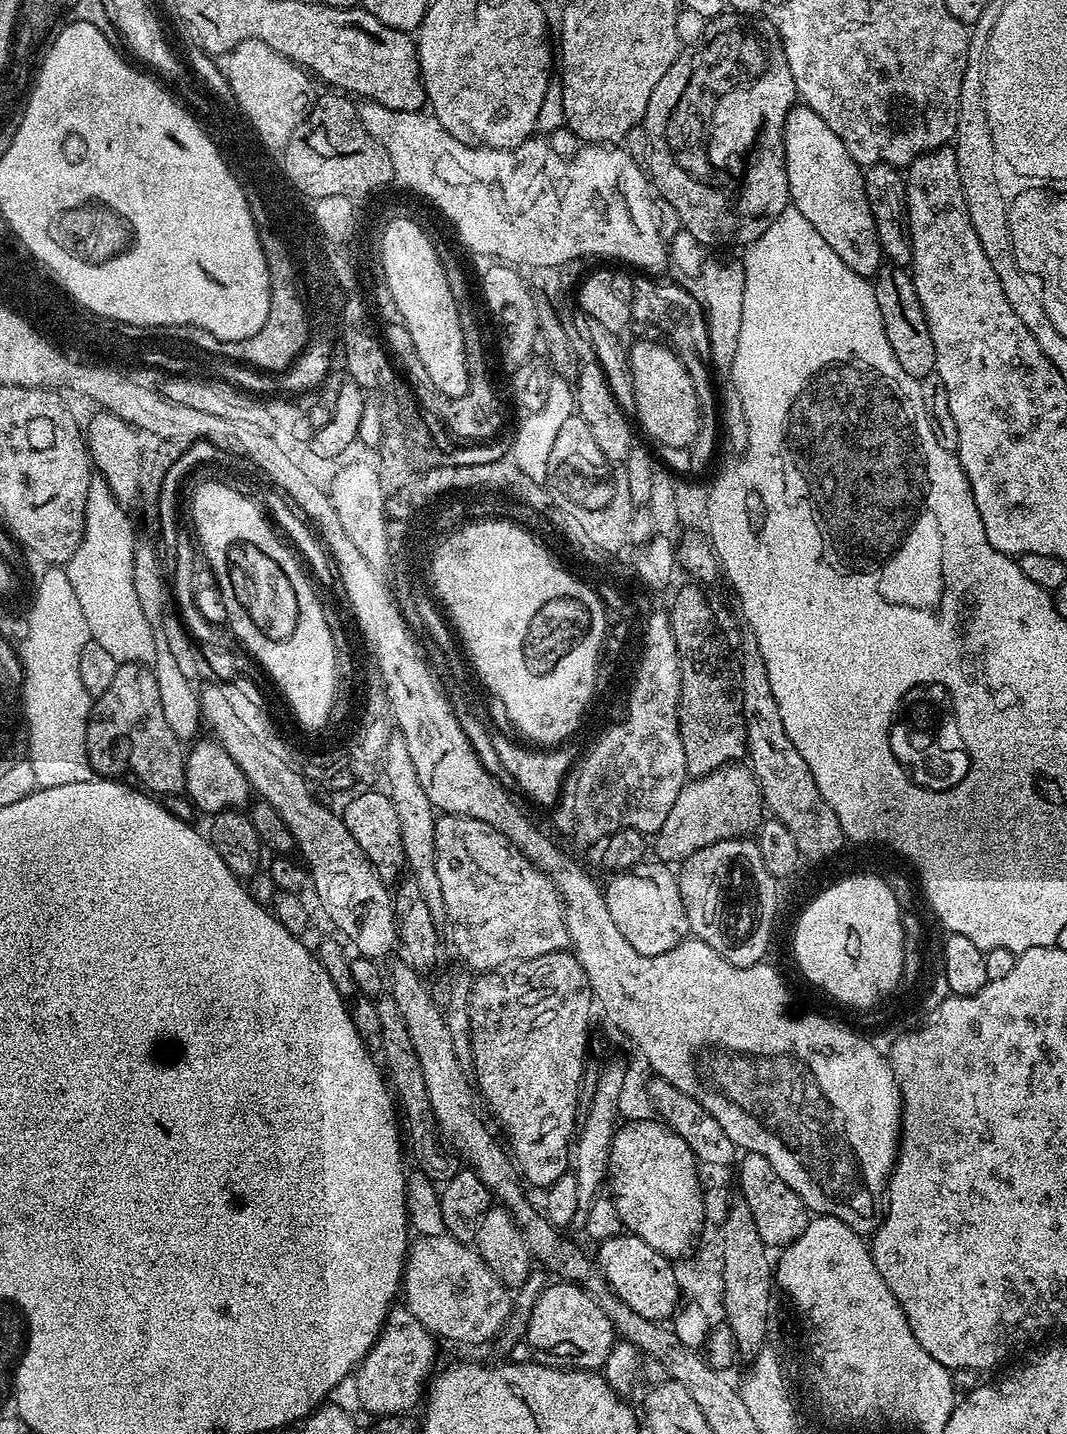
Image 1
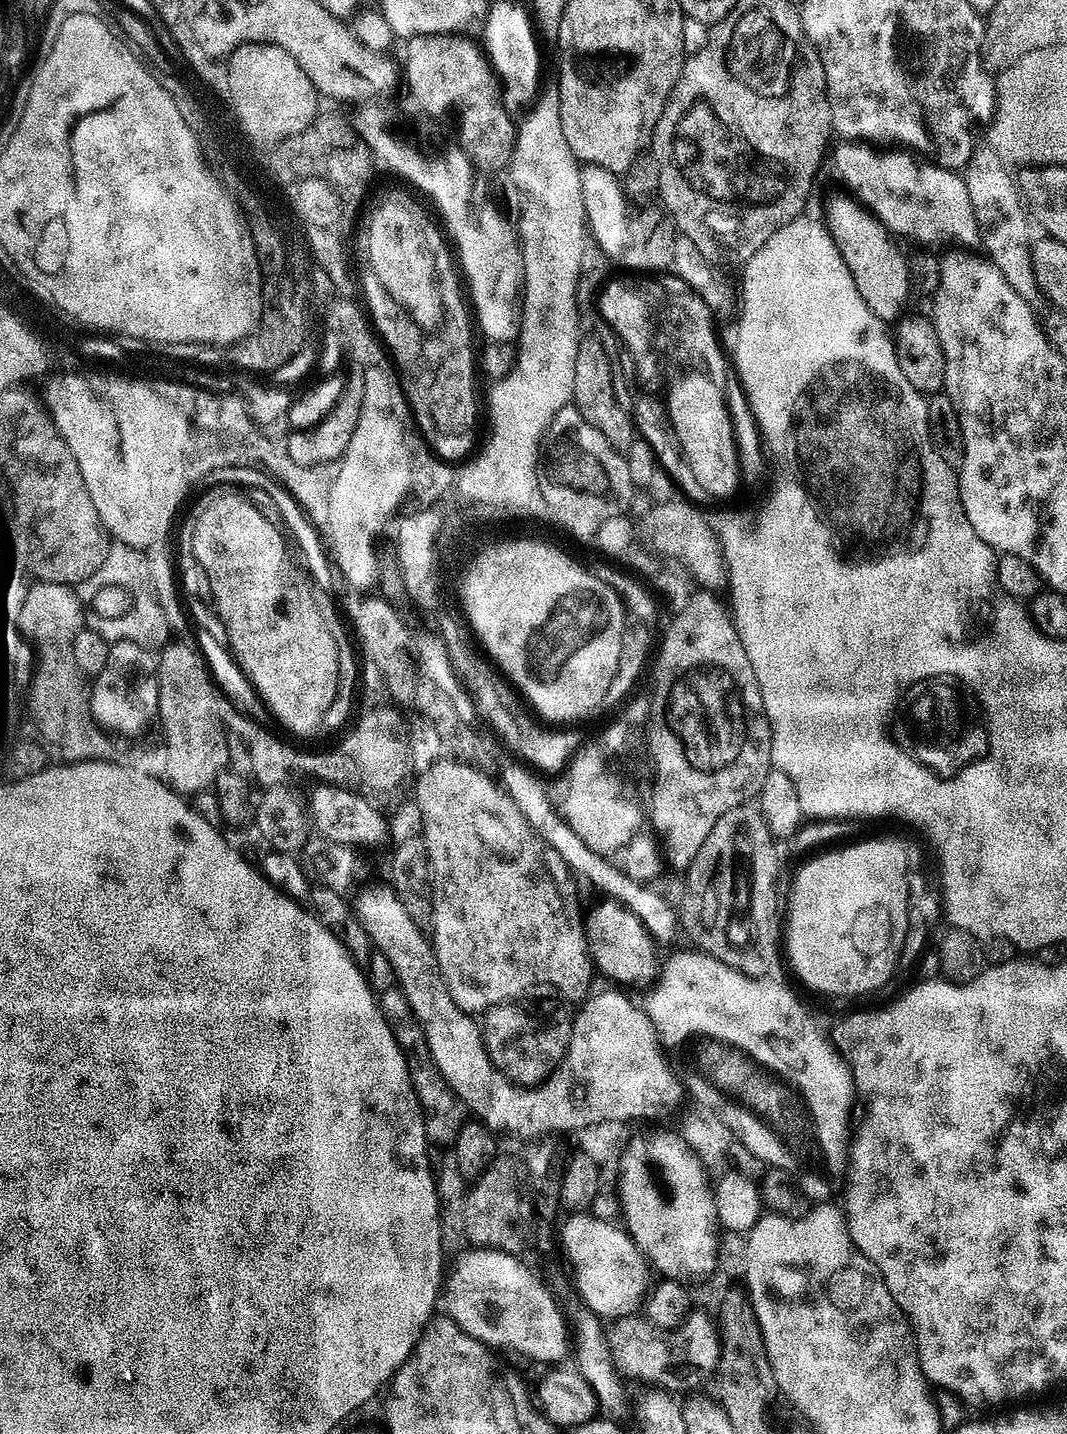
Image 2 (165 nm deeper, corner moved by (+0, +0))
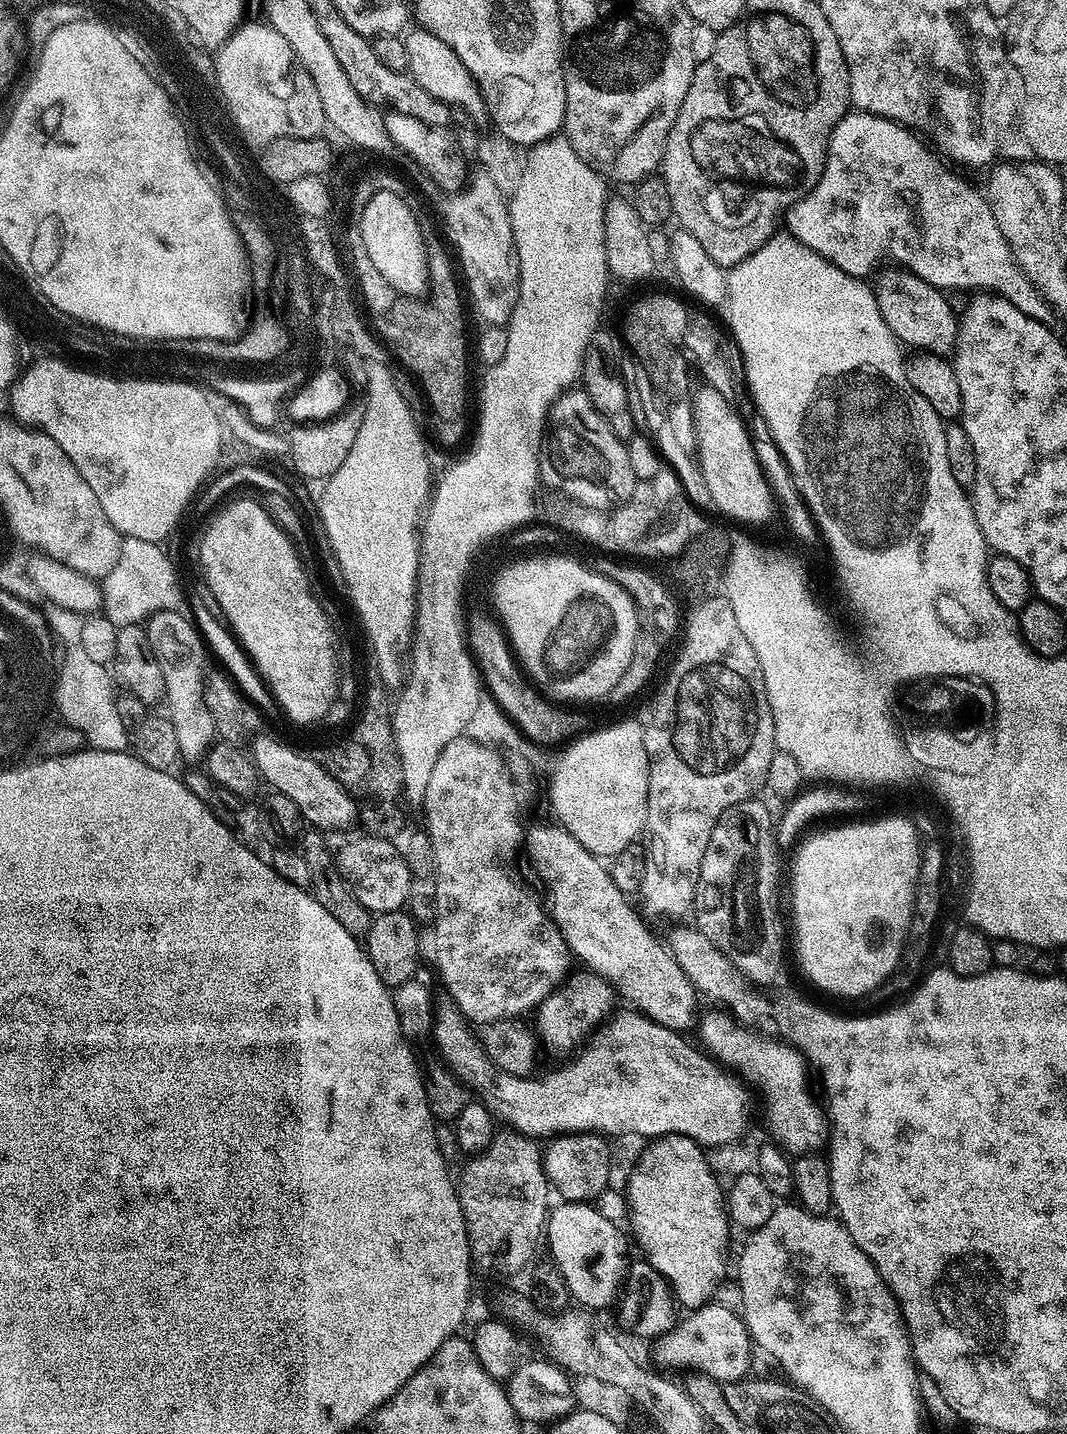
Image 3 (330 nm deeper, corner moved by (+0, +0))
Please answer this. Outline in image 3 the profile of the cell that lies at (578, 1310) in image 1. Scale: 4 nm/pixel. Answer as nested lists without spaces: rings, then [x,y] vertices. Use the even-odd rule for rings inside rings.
[[[709,1302],[689,1311],[665,1336],[659,1337],[660,1360],[668,1368],[692,1369],[704,1372],[715,1380],[743,1380],[749,1375],[754,1345],[748,1335],[743,1315],[735,1307]]]

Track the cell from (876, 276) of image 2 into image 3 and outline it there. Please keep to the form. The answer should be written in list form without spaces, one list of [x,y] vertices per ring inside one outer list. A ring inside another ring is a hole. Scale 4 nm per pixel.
[[[888,270],[884,276],[884,285],[875,289],[878,310],[890,326],[892,333],[901,345],[912,347],[912,350],[933,352],[935,356],[947,357],[955,349],[956,335],[960,329],[958,312],[952,309],[941,289],[930,286],[907,270]]]

